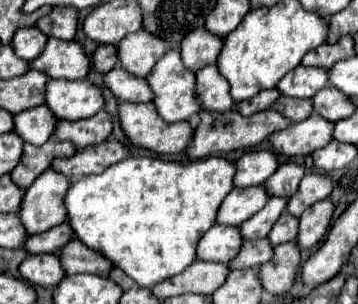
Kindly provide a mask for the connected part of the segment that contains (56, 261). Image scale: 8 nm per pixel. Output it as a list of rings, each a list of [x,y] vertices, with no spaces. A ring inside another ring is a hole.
[[[39,253],[39,255],[29,255],[21,267],[21,277],[33,285],[41,287],[57,287],[59,281],[67,275],[59,253]]]

